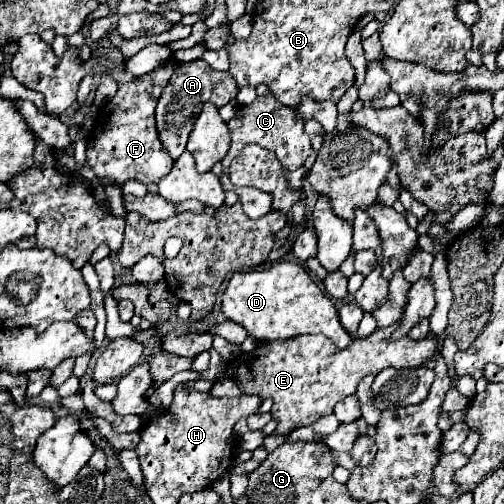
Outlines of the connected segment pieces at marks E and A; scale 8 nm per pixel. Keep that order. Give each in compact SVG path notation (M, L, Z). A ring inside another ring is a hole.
M395 325L377 329L365 339L353 339L347 349L335 347L335 343L325 335L299 335L285 341L263 341L257 343L249 355L237 355L235 361L231 361L229 367L233 371L229 373L229 379L233 379L241 391L257 391L261 399L271 399L271 415L277 421L273 435L285 435L295 427L313 425L319 417L329 415L339 399L355 393L357 383L367 373L379 373L387 367L417 367L425 359L433 357L439 347L439 341L433 337L421 341L403 337L387 343L393 331Z
M195 59L195 61L189 61L189 63L175 63L175 71L173 71L171 79L167 81L167 85L165 85L165 89L159 97L157 113L155 113L159 139L163 141L169 155L173 159L177 159L185 151L187 137L189 137L197 117L199 117L201 107L207 101L211 101L215 107L223 107L225 103L235 99L237 93L239 93L239 87L237 87L235 79L231 79L231 75L225 73L225 71L215 71L203 59Z

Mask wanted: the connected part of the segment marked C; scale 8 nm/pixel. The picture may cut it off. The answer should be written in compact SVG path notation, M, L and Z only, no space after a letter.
M271 93L257 97L247 107L241 107L227 125L229 125L229 133L231 133L231 147L229 147L229 153L225 155L225 159L221 161L223 163L221 183L225 189L233 189L233 185L229 181L229 163L231 163L231 159L235 159L239 155L241 147L245 147L247 143L259 143L261 147L267 147L269 151L273 151L287 171L295 171L297 167L301 167L311 149L311 141L303 133L303 121L299 121L295 117L295 109L281 105Z

